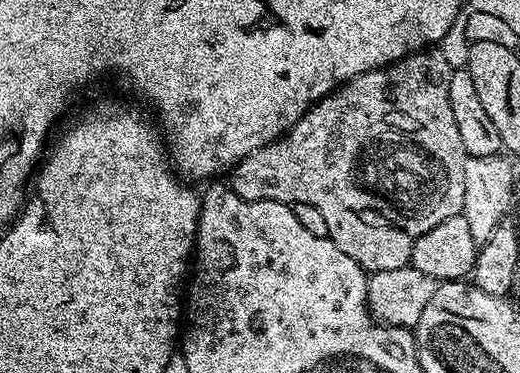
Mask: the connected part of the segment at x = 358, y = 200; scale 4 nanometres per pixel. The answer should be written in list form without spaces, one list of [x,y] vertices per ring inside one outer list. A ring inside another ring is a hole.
[[[437,51],[412,53],[410,57],[404,57],[386,69],[367,71],[338,89],[334,89],[320,101],[314,101],[313,106],[299,119],[299,123],[291,126],[285,136],[247,155],[238,165],[233,166],[227,177],[228,188],[239,199],[247,201],[278,201],[284,205],[315,207],[315,211],[319,211],[319,215],[323,215],[323,219],[327,222],[329,238],[335,243],[335,247],[339,247],[343,255],[353,259],[366,274],[395,271],[397,268],[408,266],[409,256],[419,237],[427,235],[431,227],[439,227],[439,223],[458,216],[463,207],[463,171],[467,154],[459,139],[459,129],[455,127],[455,117],[451,115],[449,103],[451,65],[448,65],[439,54],[433,52]]]

